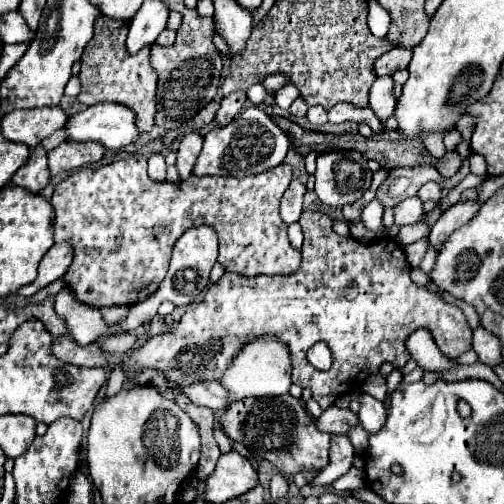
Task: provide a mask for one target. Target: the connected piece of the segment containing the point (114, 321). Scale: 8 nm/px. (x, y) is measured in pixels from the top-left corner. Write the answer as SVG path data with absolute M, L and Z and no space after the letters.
M112 307L112 309L102 309L102 317L108 325L118 325L124 317L128 315L126 307Z

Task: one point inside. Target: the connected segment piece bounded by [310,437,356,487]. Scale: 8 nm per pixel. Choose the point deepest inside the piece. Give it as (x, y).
(342, 452)

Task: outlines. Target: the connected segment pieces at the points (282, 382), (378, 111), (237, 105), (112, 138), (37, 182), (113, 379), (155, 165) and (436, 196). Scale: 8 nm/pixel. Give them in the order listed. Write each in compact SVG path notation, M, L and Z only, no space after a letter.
M276 337L250 341L248 345L244 345L242 353L238 353L238 357L230 363L220 383L230 391L232 401L238 401L244 397L284 395L292 385L290 373L286 373L286 357L288 357L288 347L280 343Z
M378 77L370 89L370 105L368 105L374 115L380 121L386 121L396 107L396 97L394 97L394 81L392 77Z
M230 93L222 99L222 105L216 113L216 117L212 119L212 125L214 127L226 127L244 107L244 101L246 101L246 93Z
M98 103L68 117L62 131L66 133L68 141L96 141L106 149L122 149L124 145L132 143L140 135L134 127L134 113L128 107L116 103Z
M36 147L30 155L30 159L26 161L26 165L22 165L14 177L12 183L18 187L24 187L32 193L40 193L46 185L48 185L50 173L48 173L48 161L46 161L46 151L42 147Z
M115 365L107 384L106 398L112 397L118 393L121 390L125 380L126 378L123 374L121 365Z
M154 153L148 157L148 175L154 181L162 182L166 179L167 166L164 157L160 153Z
M430 181L430 183L422 185L422 189L418 191L418 197L420 197L422 201L440 201L440 197L442 197L442 189L438 187L438 183Z

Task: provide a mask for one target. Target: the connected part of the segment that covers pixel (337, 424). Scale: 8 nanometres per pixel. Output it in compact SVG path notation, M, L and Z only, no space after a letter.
M336 405L328 407L322 417L316 421L318 429L324 431L324 433L330 433L330 435L348 435L350 429L354 425L358 425L358 415L352 413L350 409L340 409Z

